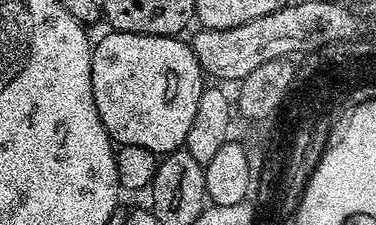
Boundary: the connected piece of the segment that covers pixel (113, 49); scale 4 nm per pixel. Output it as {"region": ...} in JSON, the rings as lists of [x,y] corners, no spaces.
{"region":[[[108,31],[108,36],[103,36],[91,50],[91,81],[93,82],[93,102],[97,106],[97,114],[105,126],[105,130],[111,135],[116,145],[145,146],[145,150],[156,154],[178,152],[187,143],[189,126],[193,126],[193,114],[197,114],[197,102],[201,98],[205,87],[205,73],[199,67],[195,52],[191,49],[186,39],[174,36],[142,36],[141,34],[129,34],[128,32]]]}

